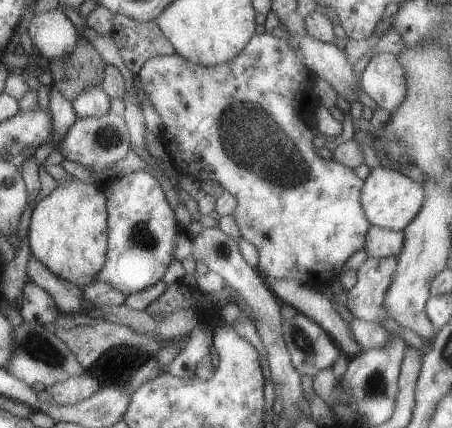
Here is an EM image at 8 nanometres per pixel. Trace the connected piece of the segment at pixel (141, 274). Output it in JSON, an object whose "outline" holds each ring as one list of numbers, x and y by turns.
{"outline":[[135,172,101,183,107,198,107,251,96,282,106,283,124,296,161,281,174,260,174,238,180,231,170,203,159,182,147,172]]}

